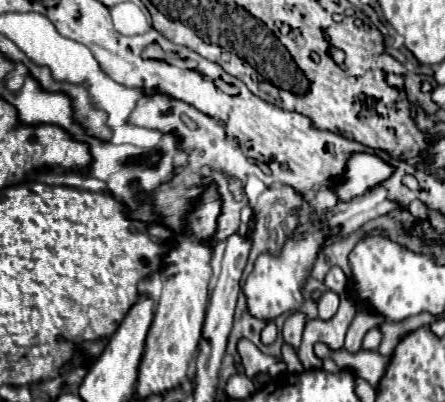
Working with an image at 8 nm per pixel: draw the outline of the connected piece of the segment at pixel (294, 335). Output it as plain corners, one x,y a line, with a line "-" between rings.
293,312
287,320
285,320
285,326
283,326
283,338
289,346
293,346
295,350
299,350
299,344
301,344
301,334
303,334
303,326
305,326
307,318
299,312

